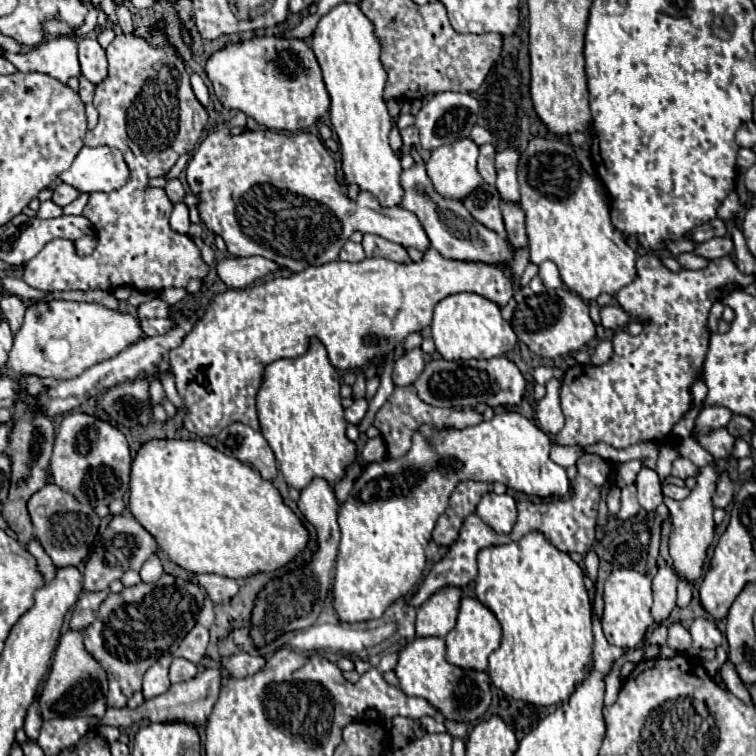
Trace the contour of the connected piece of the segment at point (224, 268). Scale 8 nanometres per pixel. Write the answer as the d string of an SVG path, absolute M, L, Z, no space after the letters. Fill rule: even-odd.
M230 257L218 263L220 279L232 289L244 289L256 279L262 279L274 271L280 271L280 265L266 261L266 257Z

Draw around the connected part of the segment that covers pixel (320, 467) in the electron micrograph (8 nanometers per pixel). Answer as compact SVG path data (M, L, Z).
M314 339L310 343L308 353L302 357L280 359L280 361L270 363L266 367L264 381L262 381L262 387L256 397L256 405L258 405L262 435L266 437L268 445L272 447L288 487L294 487L300 491L300 489L308 487L310 481L316 477L328 481L330 485L336 485L338 481L344 479L346 469L352 463L356 463L356 459L358 459L356 445L346 437L348 421L344 417L344 407L340 403L340 375L330 365L326 349L322 347L320 341Z

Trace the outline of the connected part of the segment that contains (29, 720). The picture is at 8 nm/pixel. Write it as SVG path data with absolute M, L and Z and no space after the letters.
M38 699L32 703L32 707L28 709L28 715L26 715L26 723L24 723L24 731L26 731L26 737L30 741L36 741L38 739L38 733L40 733L40 725L42 725L42 719L40 719L40 709L38 709Z

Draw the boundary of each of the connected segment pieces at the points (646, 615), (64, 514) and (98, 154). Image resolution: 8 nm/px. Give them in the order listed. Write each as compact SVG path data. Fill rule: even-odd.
M616 569L610 573L610 577L604 583L604 611L602 611L602 629L608 639L608 643L618 645L622 649L634 649L638 647L648 629L652 627L652 577L642 575L634 569Z
M48 483L46 487L42 487L38 493L34 493L28 499L28 513L34 525L36 539L40 541L44 551L50 555L56 567L78 565L88 555L90 543L100 527L100 517L94 513L90 505L76 503L72 495L68 495L54 483Z
M82 147L70 169L60 179L82 193L114 191L126 185L130 169L122 153L114 147Z

